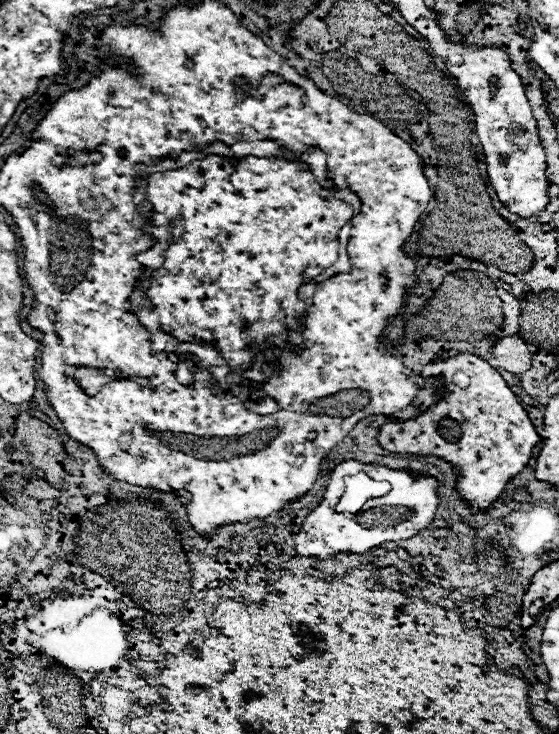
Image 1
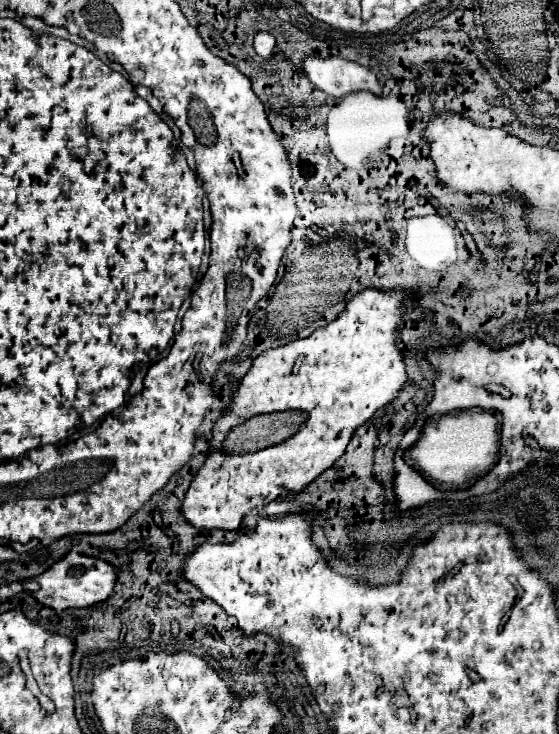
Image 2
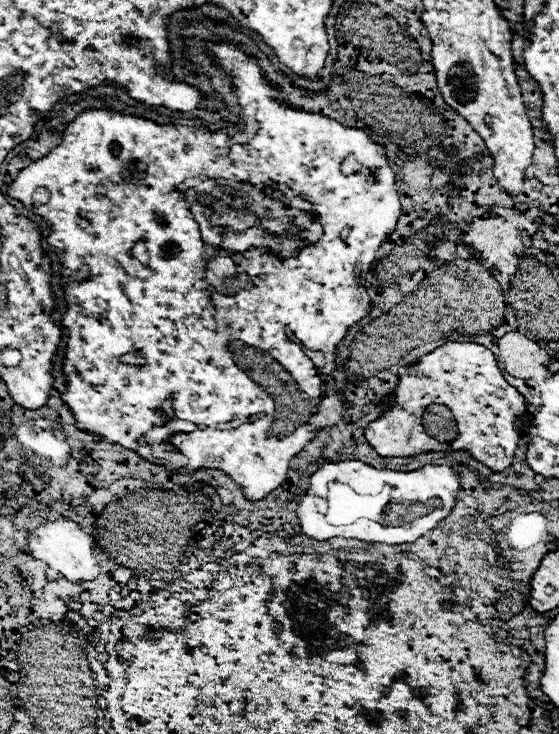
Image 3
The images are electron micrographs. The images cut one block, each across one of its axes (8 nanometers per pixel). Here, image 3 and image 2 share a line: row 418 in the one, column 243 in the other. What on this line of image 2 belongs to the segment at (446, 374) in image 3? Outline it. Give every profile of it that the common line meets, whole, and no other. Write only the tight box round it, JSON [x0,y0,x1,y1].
[180,290,414,530]

